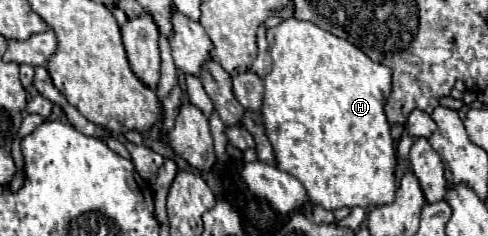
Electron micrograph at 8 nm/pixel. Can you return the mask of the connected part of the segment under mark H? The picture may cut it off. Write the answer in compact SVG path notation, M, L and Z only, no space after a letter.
M288 18L270 30L270 54L274 66L264 78L262 120L272 144L276 166L298 178L308 198L326 208L374 208L394 200L396 152L390 124L384 116L384 102L390 94L390 68L372 62L362 50L312 22Z

